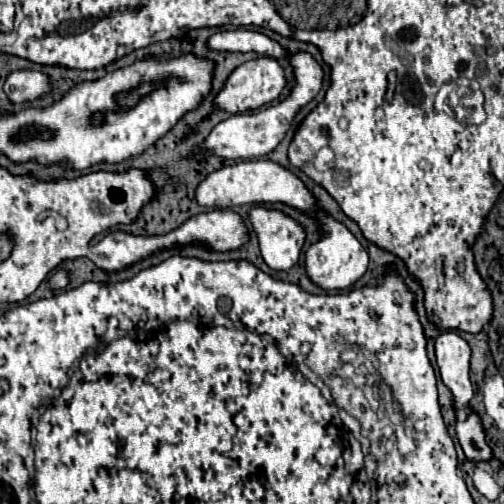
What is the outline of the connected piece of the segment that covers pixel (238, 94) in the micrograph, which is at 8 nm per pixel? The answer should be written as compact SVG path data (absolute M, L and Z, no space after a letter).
M264 56L264 58L256 58L250 62L244 62L242 66L238 66L228 80L224 82L224 88L216 94L214 98L214 108L216 110L224 110L228 114L244 114L244 112L254 112L258 108L262 108L264 104L270 104L274 100L280 98L280 94L284 92L288 84L286 72L280 66L280 62L276 58Z

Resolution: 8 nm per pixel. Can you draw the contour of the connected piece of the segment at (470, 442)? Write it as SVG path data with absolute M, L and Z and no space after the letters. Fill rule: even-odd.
M470 414L466 422L456 422L456 432L458 432L458 440L462 444L464 454L470 460L490 460L492 458L492 450L484 440L484 432L482 432L482 422L478 418L478 414Z

